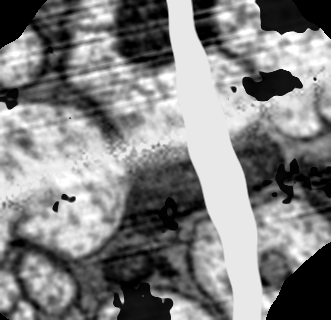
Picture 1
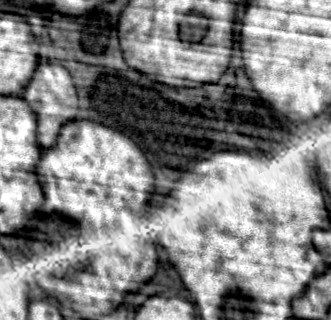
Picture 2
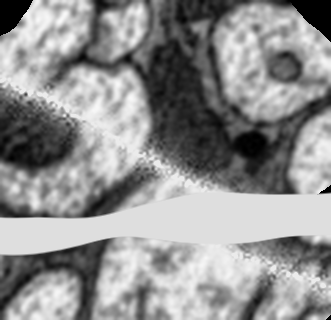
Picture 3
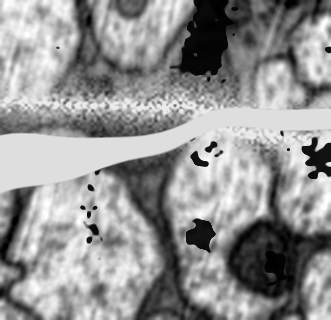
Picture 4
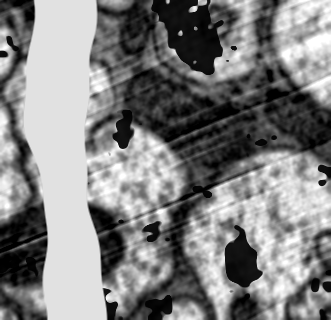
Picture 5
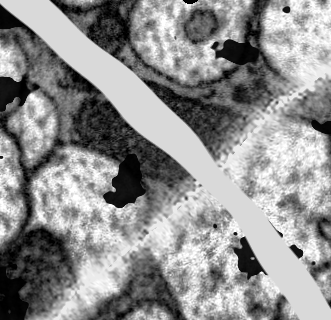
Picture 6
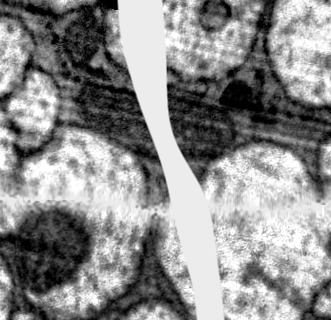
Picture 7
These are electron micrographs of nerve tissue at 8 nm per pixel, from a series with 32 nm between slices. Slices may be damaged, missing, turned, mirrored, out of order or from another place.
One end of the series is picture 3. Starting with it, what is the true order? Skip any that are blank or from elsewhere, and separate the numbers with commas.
3, 7, 4, 6, 1, 5, 2

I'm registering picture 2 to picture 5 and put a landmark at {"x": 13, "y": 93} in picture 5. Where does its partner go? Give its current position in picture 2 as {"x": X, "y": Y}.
{"x": 36, "y": 98}

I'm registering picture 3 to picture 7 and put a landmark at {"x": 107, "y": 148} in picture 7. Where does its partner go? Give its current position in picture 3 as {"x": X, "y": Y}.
{"x": 141, "y": 105}

